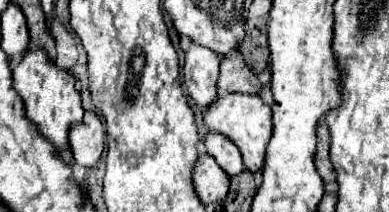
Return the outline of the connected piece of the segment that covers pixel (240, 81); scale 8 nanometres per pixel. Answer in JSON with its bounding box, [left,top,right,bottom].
[218,55,262,95]

